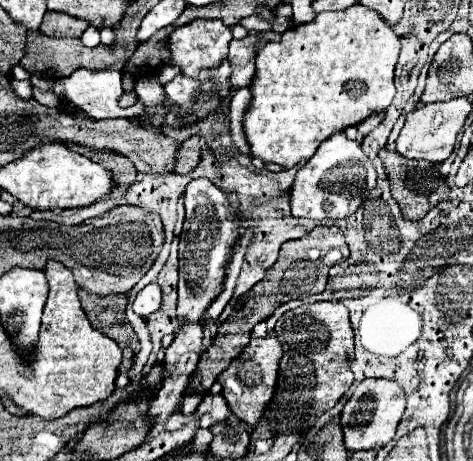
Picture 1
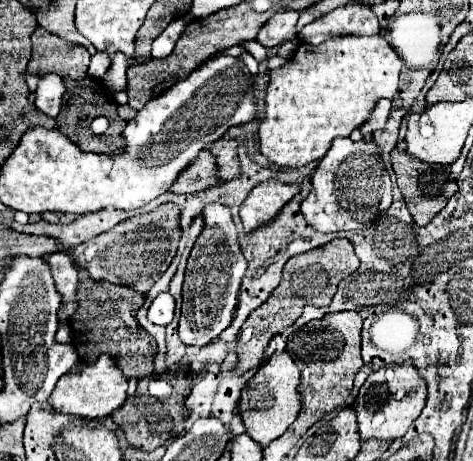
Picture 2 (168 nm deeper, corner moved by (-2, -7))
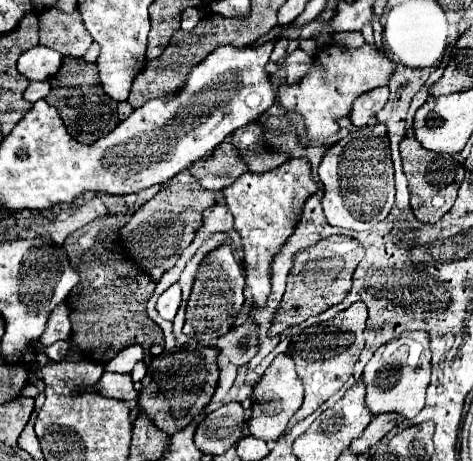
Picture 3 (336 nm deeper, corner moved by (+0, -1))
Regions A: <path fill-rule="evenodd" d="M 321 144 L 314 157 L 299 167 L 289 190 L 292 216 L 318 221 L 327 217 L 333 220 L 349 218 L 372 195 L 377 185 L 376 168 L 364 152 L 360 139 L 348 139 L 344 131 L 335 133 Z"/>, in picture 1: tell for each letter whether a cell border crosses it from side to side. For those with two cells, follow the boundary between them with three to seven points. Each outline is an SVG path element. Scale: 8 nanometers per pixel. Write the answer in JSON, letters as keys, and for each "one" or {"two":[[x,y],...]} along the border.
{"A":"one"}

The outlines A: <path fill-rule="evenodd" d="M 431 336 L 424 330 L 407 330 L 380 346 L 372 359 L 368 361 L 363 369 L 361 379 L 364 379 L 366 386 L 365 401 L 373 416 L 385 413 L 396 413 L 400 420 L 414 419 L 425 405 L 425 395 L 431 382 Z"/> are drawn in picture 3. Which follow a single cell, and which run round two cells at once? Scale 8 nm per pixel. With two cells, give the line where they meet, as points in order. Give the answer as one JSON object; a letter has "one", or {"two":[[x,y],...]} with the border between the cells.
{"A":"one"}

